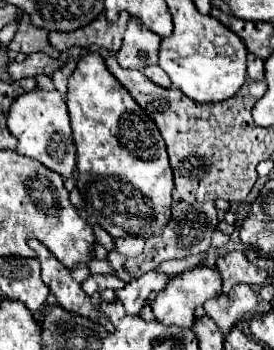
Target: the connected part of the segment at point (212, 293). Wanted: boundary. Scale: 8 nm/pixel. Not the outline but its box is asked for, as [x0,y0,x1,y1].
[152,267,222,329]

